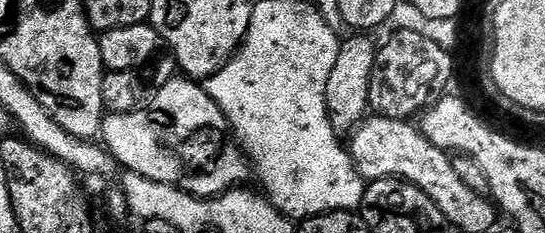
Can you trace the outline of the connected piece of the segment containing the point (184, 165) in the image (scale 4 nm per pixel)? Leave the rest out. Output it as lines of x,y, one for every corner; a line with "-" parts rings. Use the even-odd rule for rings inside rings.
180,78
181,80
169,80
161,89
152,93
148,104
143,108
137,108
134,112
115,112
106,115
104,124
101,125
100,139
103,141
104,147
107,149
114,161
120,164
120,167
127,172
135,174
143,174
144,177
149,177
155,181
162,181
164,184
176,184
192,193
193,196
202,198
216,198
222,192
227,192
236,189
244,182
248,176
251,176
251,164
247,159
240,143
235,139
234,133
231,131
231,125
228,118
223,114
223,110
215,101
209,97
208,91
198,81
192,78

